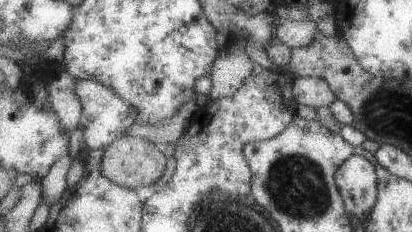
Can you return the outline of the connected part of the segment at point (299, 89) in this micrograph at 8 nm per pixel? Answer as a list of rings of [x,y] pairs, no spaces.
[[[298,76],[294,80],[292,95],[298,104],[309,105],[316,111],[330,108],[337,100],[336,93],[333,93],[326,79],[309,76]]]

